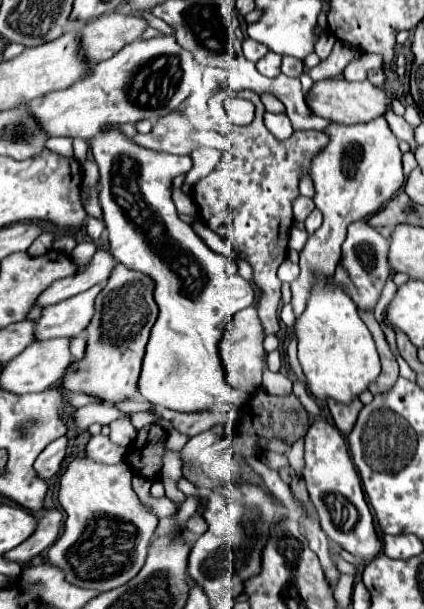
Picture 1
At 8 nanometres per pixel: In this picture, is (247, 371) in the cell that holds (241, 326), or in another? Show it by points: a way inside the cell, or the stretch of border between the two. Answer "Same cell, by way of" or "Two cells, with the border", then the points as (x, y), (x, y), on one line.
Same cell, by way of (252, 344)

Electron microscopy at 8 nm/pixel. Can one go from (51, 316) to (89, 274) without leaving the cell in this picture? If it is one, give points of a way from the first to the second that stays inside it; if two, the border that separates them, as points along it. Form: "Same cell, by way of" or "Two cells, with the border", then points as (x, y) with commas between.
Two cells, with the border (44, 308), (74, 297), (78, 293), (86, 292), (94, 287), (94, 285), (98, 285), (98, 283), (105, 284)

